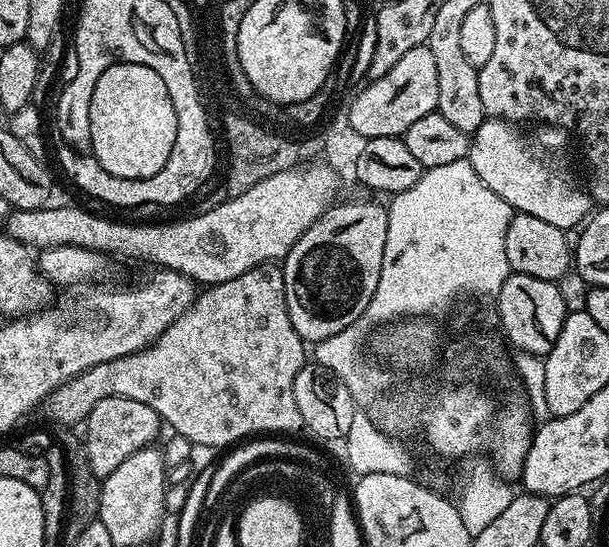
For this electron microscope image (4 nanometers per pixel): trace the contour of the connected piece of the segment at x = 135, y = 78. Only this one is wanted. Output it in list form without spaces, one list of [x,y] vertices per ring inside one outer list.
[[[121,63],[110,64],[105,70],[105,74],[101,74],[101,78],[97,78],[97,86],[93,90],[93,102],[89,108],[89,127],[91,130],[90,155],[95,156],[97,162],[101,162],[101,166],[105,166],[105,170],[109,170],[109,174],[126,180],[140,180],[157,174],[157,170],[161,170],[161,166],[165,166],[165,162],[169,162],[169,154],[173,150],[173,142],[177,142],[177,130],[179,129],[177,114],[173,110],[173,98],[169,98],[169,90],[165,90],[165,82],[161,78],[161,74],[157,74],[149,66]]]

